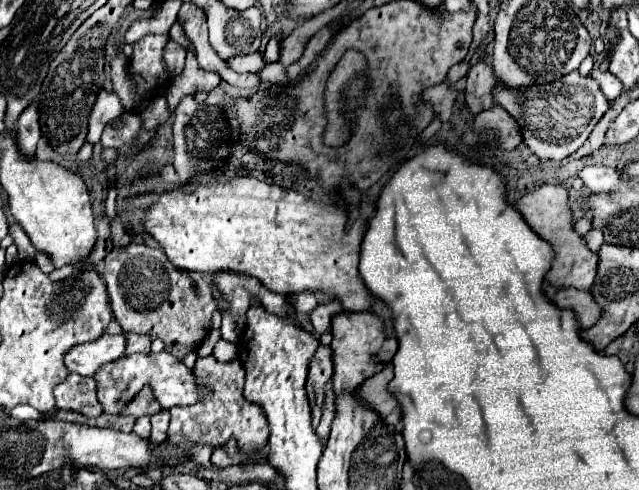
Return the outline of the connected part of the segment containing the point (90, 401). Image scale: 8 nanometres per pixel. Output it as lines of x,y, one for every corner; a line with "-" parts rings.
70,373
54,387
54,399
58,409
72,409
86,417
98,417
104,413
96,397
96,381
92,377

